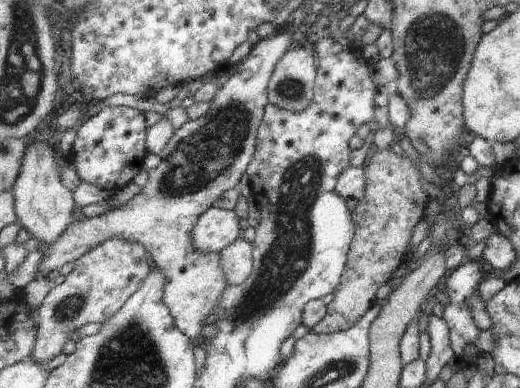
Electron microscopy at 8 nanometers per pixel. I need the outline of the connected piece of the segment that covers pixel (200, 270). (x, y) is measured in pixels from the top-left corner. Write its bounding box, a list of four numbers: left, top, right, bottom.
[40,32,289,342]

